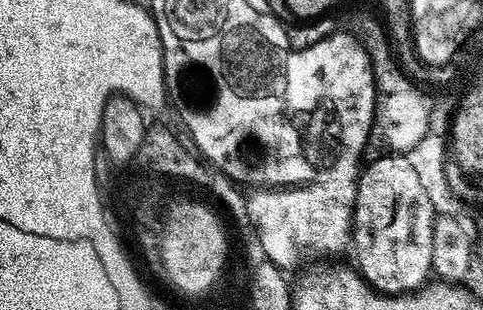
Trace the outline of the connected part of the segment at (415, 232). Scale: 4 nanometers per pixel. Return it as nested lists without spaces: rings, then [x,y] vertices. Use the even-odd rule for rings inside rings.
[[[385,154],[371,160],[361,169],[358,189],[354,199],[354,223],[352,225],[352,252],[358,259],[357,271],[363,280],[379,294],[409,294],[431,279],[432,238],[436,221],[434,204],[430,201],[431,189],[402,154]]]

